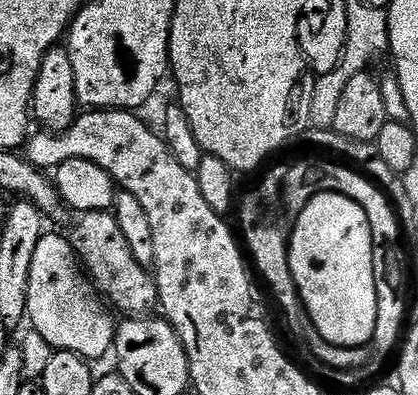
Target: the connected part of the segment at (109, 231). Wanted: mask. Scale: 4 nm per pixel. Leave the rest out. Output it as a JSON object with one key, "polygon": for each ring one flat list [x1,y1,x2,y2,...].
{"polygon":[[113,212,83,213,77,218,74,230,68,233,70,246,99,294,122,315,146,315,158,305,158,282,147,266,141,265,120,231,120,223]]}

